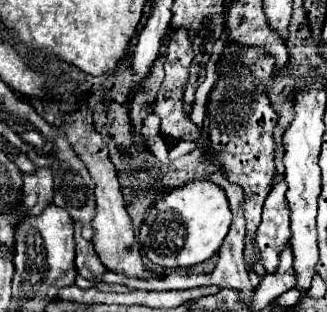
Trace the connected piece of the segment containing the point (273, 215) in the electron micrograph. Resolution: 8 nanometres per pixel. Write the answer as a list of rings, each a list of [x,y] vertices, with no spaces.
[[[275,177],[271,193],[263,205],[263,221],[257,229],[255,245],[261,255],[265,271],[275,272],[279,265],[279,254],[285,248],[285,239],[291,237],[289,229],[289,207],[287,207],[287,181]]]

